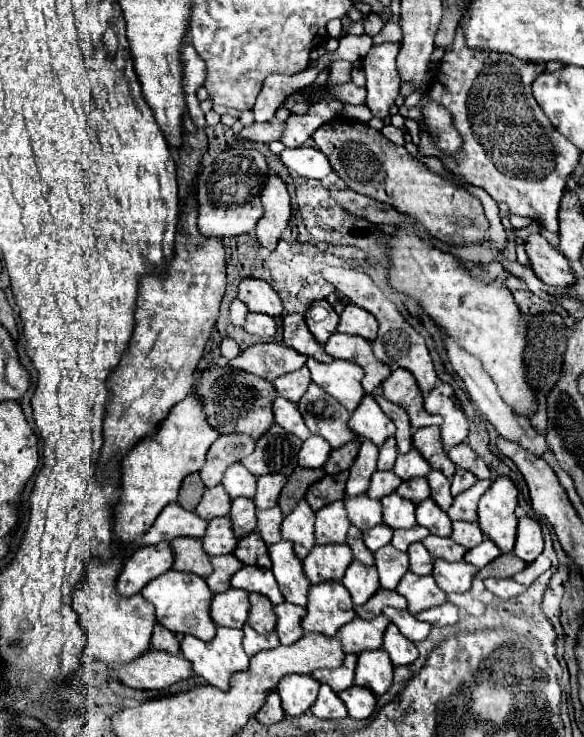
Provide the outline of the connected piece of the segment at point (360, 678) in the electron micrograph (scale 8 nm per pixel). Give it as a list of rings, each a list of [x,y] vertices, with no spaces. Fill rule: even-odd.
[[[383,648],[361,652],[355,668],[355,684],[367,686],[375,696],[381,696],[389,690],[393,682],[393,664]]]

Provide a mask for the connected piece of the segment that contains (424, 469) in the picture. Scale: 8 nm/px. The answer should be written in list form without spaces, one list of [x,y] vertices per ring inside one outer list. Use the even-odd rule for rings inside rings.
[[[417,448],[409,450],[407,454],[399,454],[397,462],[393,466],[393,472],[397,476],[401,476],[403,480],[409,480],[415,476],[427,476],[429,470],[431,470],[431,466],[427,464],[427,460],[421,456],[421,452]]]

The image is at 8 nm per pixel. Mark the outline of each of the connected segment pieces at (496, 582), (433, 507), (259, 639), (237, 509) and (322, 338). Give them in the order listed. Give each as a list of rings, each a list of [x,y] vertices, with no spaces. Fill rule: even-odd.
[[[487,578],[485,580],[485,588],[489,592],[493,592],[497,598],[503,598],[503,600],[509,600],[509,598],[513,598],[513,596],[517,596],[517,594],[521,594],[525,590],[525,586],[521,586],[513,578],[507,578],[507,580]]]
[[[431,498],[417,504],[417,524],[429,528],[435,536],[451,536],[449,516]]]
[[[249,624],[243,626],[243,632],[245,632],[243,648],[245,648],[247,656],[255,656],[261,650],[271,650],[271,648],[279,646],[279,638],[277,638],[275,632],[271,632],[271,634],[259,634]]]
[[[235,498],[229,518],[235,528],[235,536],[247,536],[257,528],[257,518],[255,518],[255,504],[251,498]]]
[[[325,300],[313,302],[313,306],[307,310],[305,318],[307,318],[307,326],[309,326],[311,334],[315,336],[315,340],[319,344],[325,344],[327,338],[337,330],[337,324],[339,324],[339,314]],[[319,310],[323,312],[321,316],[317,314]]]

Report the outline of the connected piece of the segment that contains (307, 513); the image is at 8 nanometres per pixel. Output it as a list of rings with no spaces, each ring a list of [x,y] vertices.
[[[301,500],[299,506],[281,524],[281,536],[293,542],[299,560],[303,560],[315,546],[315,536],[311,538],[313,524],[315,524],[315,512],[305,500]]]

